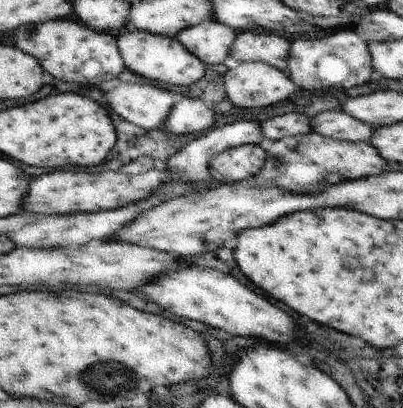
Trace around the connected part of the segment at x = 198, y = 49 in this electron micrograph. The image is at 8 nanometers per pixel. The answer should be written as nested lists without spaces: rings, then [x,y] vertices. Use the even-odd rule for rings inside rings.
[[[216,21],[200,22],[197,26],[184,28],[176,39],[186,50],[200,58],[207,66],[223,64],[230,55],[238,32]]]

